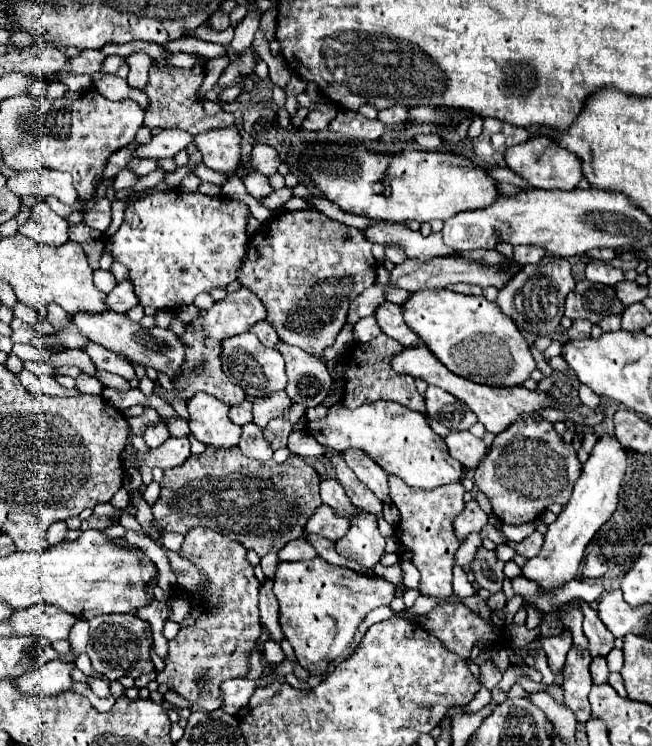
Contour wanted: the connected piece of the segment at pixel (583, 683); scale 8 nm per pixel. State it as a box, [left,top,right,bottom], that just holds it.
[563,646,591,722]

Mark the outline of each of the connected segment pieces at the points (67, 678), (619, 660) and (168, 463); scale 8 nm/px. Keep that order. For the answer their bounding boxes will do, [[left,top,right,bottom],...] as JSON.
[[15,660,75,698],[607,648,623,672],[123,438,191,468]]

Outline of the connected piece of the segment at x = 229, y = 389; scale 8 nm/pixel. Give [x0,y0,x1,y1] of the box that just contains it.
[173,288,265,406]

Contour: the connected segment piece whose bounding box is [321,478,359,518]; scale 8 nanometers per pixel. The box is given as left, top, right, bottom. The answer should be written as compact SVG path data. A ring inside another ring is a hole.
M323 478L321 480L321 500L331 506L335 510L337 516L349 516L349 518L355 518L359 512L357 508L351 504L351 500L347 498L343 486L333 480L333 478Z

